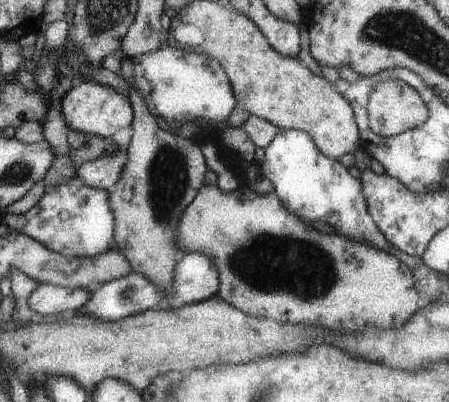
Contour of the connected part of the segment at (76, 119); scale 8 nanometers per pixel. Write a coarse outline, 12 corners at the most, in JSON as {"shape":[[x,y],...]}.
{"shape":[[79,82],[60,100],[69,128],[102,138],[132,126],[128,97]]}

